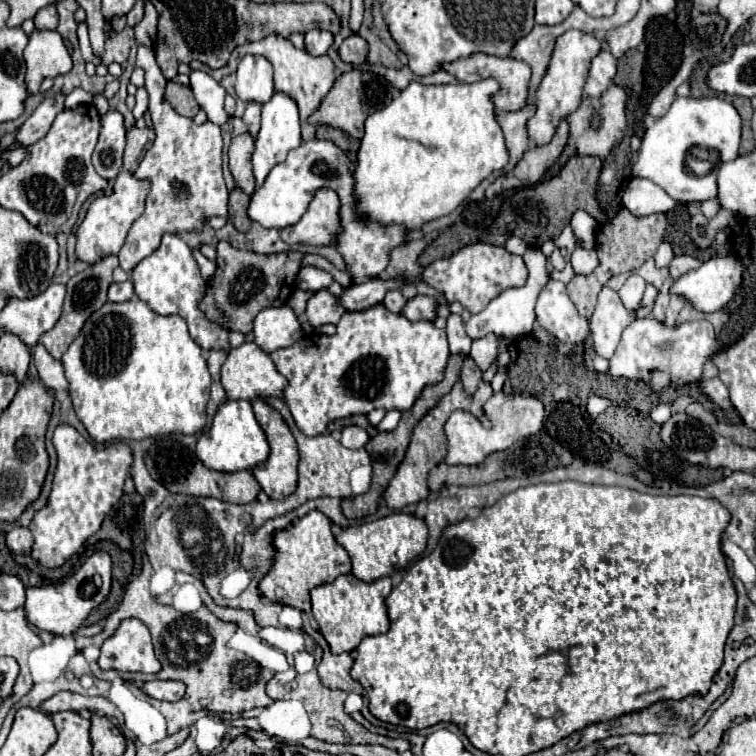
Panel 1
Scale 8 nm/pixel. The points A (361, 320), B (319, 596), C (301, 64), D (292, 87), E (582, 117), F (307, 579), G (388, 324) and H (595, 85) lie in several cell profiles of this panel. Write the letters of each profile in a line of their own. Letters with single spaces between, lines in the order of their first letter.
A G
B
C D
E
F
H

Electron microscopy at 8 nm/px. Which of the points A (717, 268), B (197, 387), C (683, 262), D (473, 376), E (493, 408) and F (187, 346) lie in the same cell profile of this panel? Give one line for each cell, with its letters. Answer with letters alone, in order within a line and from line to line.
A
B F
C
D
E

